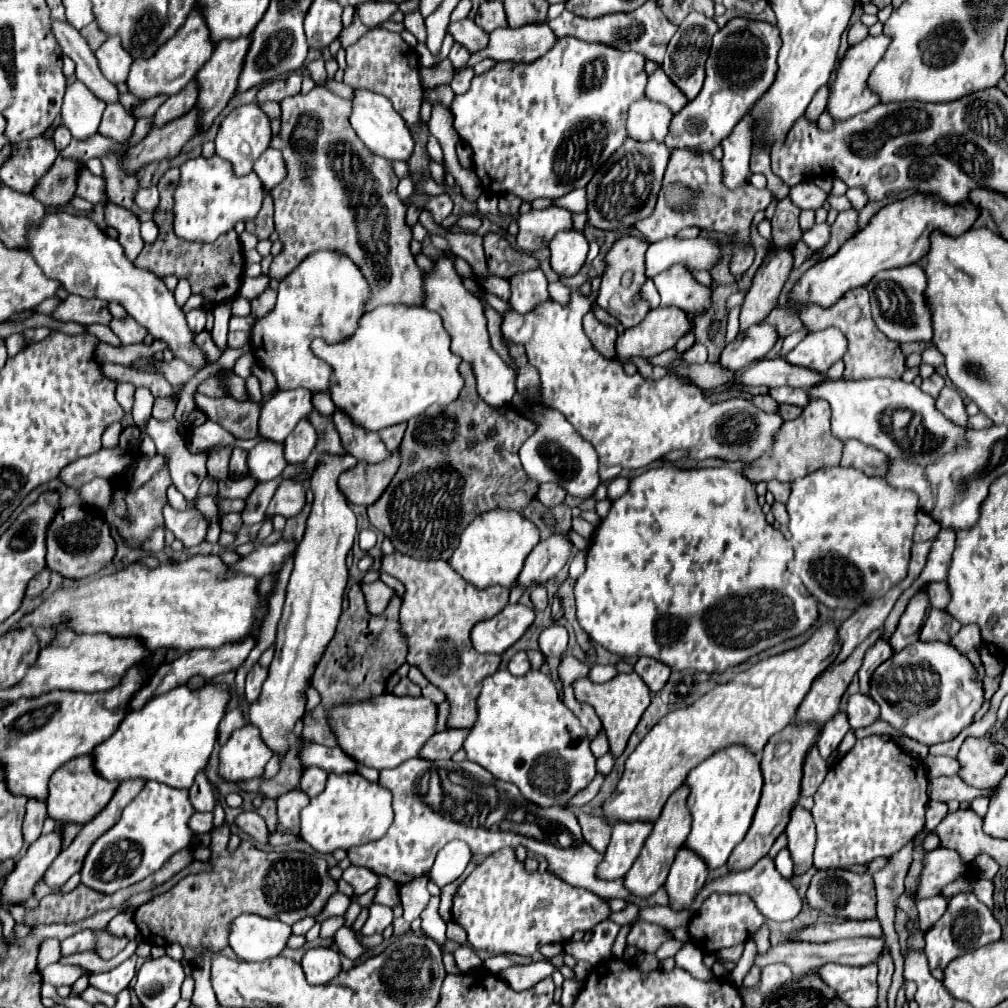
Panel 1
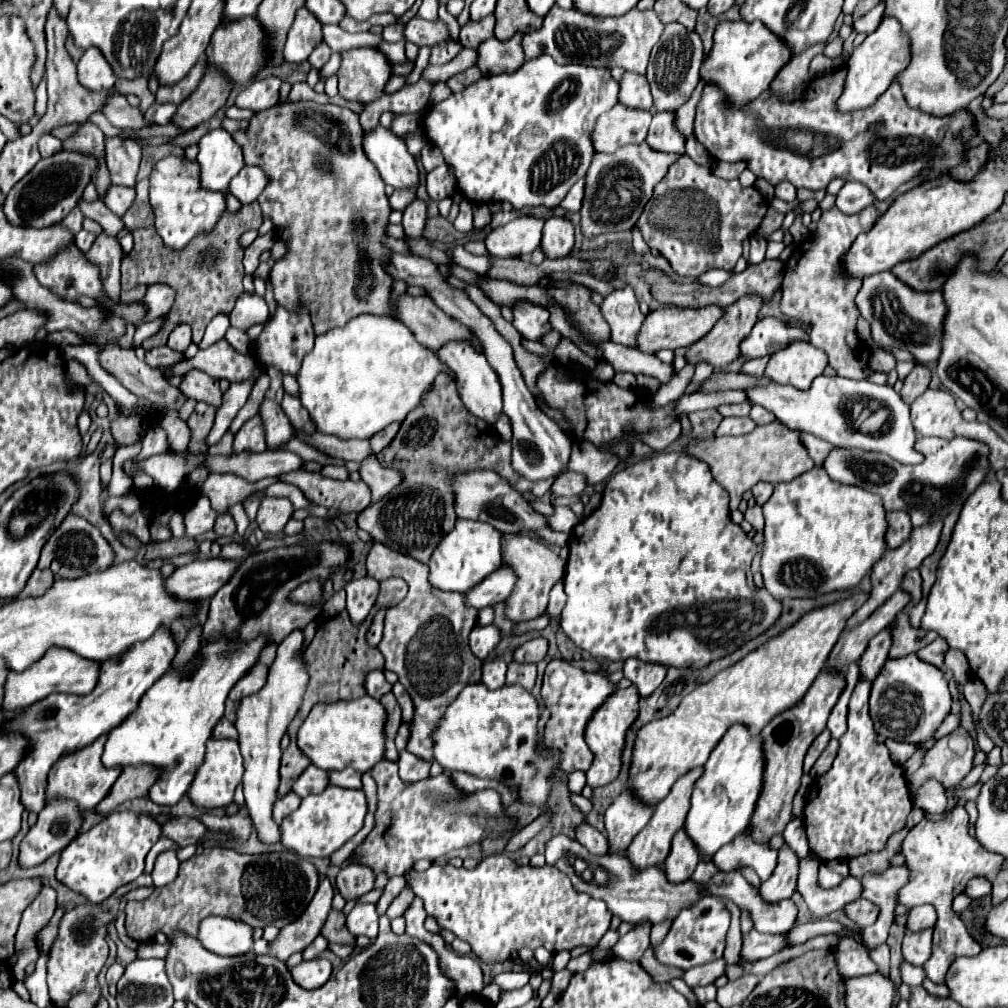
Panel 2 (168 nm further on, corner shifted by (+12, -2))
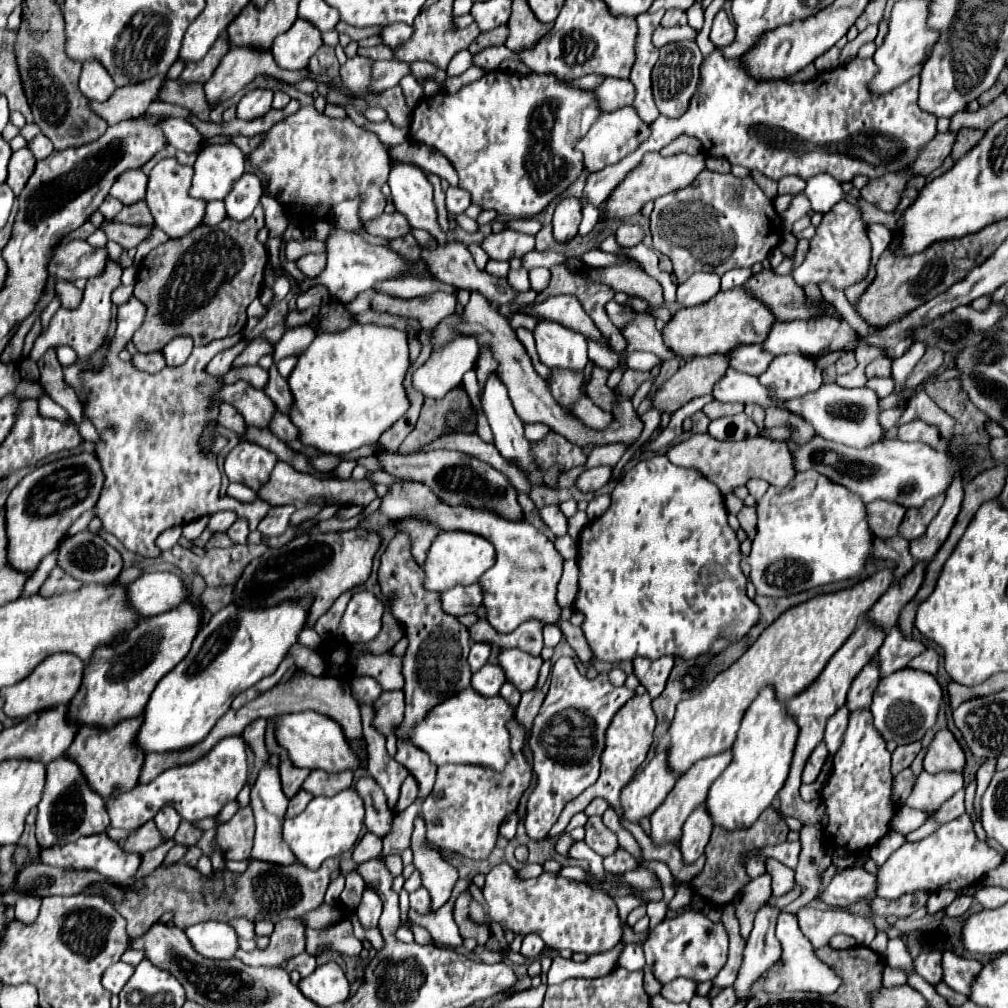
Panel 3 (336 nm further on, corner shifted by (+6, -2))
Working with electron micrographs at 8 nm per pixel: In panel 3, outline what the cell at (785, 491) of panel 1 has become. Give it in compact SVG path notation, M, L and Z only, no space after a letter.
M750 479L750 481L746 483L746 487L748 487L748 493L758 501L758 499L766 493L768 483L766 483L766 481L762 481L762 479Z

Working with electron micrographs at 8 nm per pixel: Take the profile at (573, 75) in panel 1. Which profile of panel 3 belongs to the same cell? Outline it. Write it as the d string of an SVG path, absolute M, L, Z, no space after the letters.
M488 71L484 73L482 79L462 87L458 93L436 93L434 97L424 97L418 107L414 109L412 113L412 121L410 121L410 137L416 141L416 143L424 143L436 151L440 151L452 165L454 169L458 171L458 177L460 177L460 187L466 189L472 197L472 203L482 207L482 211L496 211L498 215L504 215L504 217L510 217L510 219L528 219L528 217L536 217L556 195L562 195L570 183L576 181L576 177L580 175L580 171L584 169L582 167L582 153L576 149L576 141L582 139L586 135L586 131L590 129L590 125L594 123L594 119L598 119L600 111L598 111L598 105L594 103L594 97L590 91L582 91L582 89L570 89L568 85L564 85L560 79L552 77L552 75L536 75L532 73L530 77L516 77L516 75L510 75L510 73L502 73L502 71Z

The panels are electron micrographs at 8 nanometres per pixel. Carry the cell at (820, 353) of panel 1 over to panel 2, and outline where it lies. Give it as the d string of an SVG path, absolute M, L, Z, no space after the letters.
M794 341L770 357L764 373L774 383L808 389L812 379L822 375L826 365L828 355L822 349L808 341Z

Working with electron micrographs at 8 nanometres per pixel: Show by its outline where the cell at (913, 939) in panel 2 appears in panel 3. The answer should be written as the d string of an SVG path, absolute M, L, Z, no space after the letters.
M922 951L914 961L914 969L930 985L938 985L942 981L942 955L938 951Z

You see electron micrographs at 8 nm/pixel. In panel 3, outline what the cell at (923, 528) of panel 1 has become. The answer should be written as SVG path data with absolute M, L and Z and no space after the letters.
M874 501L866 505L866 519L870 523L870 529L874 535L880 537L892 537L898 533L898 523L902 521L902 515L906 513L904 507L890 501Z

